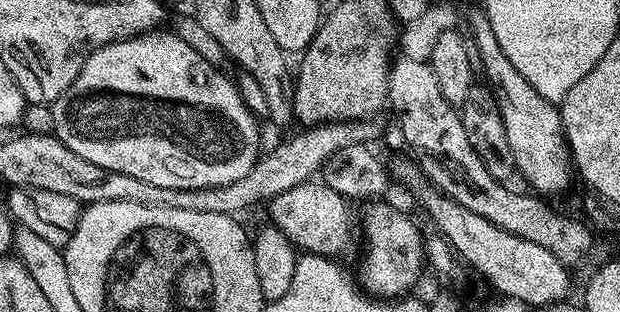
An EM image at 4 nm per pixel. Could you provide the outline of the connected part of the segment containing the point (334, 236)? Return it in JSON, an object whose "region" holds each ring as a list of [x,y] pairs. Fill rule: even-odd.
{"region":[[[318,180],[303,182],[300,186],[281,192],[269,202],[271,207],[270,225],[279,230],[300,251],[308,254],[339,256],[347,246],[351,234],[351,222],[347,219],[348,199],[342,198],[334,185]]]}

